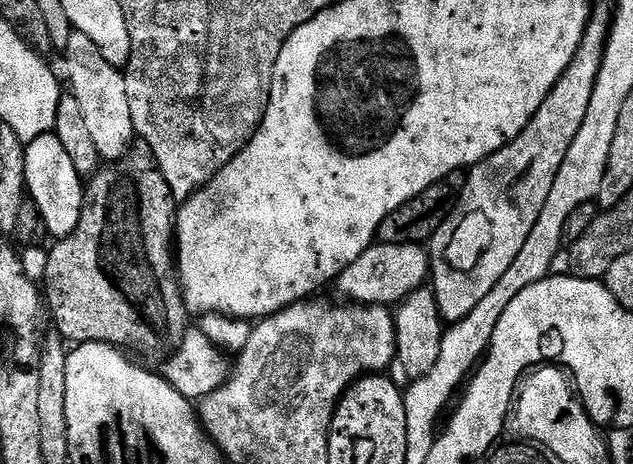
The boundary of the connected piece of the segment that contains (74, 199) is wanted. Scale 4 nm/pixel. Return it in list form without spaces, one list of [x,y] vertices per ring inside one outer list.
[[[54,133],[40,135],[31,140],[26,147],[26,158],[28,161],[28,174],[26,176],[26,187],[30,192],[35,206],[44,218],[48,227],[49,236],[62,240],[67,235],[72,235],[74,229],[84,216],[86,206],[86,183],[78,173],[70,153],[66,151],[66,145]]]

